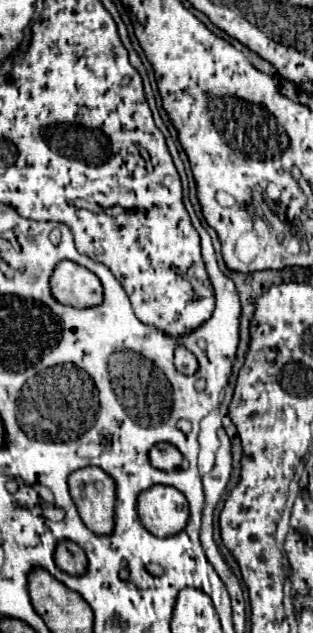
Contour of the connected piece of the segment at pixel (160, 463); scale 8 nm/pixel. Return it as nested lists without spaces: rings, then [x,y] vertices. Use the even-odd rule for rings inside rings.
[[[156,443],[150,451],[150,463],[156,469],[162,471],[172,471],[176,467],[180,467],[184,455],[172,445],[172,443]]]

